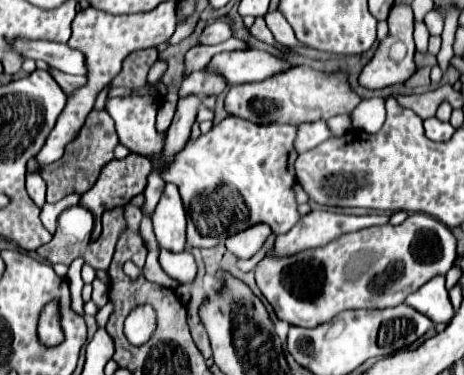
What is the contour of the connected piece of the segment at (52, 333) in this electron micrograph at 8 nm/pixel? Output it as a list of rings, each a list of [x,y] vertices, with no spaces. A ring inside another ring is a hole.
[[[51,300],[45,304],[39,316],[37,324],[37,336],[43,346],[57,346],[63,342],[63,328],[59,322],[59,304],[57,300]]]

